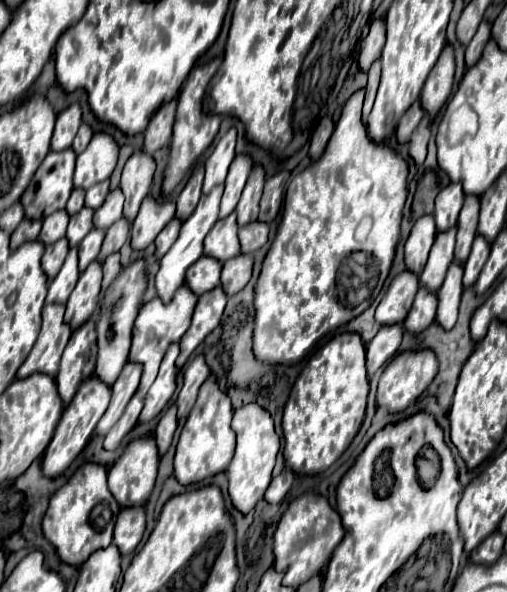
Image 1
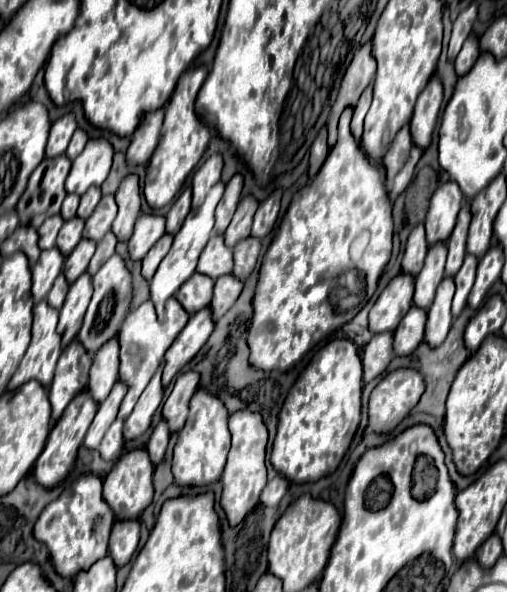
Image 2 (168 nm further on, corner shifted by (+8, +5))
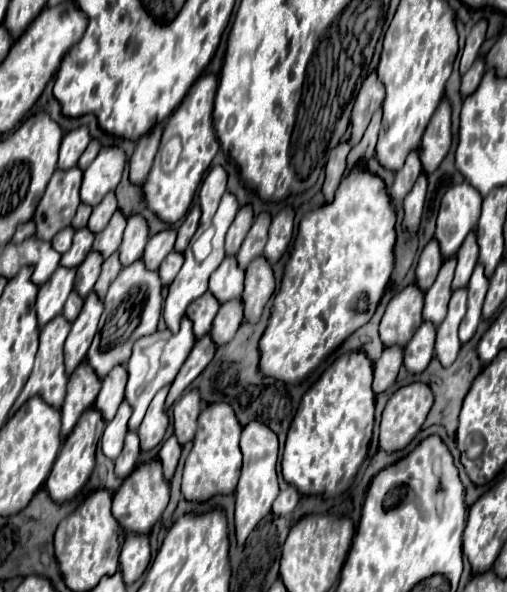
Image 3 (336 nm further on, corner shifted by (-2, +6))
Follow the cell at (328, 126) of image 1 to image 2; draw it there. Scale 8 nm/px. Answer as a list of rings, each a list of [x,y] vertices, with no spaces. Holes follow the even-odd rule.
[[[320,131],[320,135],[316,135],[316,139],[314,139],[312,147],[310,147],[310,169],[308,169],[310,177],[314,177],[314,175],[318,173],[320,165],[322,165],[322,163],[324,163],[324,159],[326,159],[326,155],[328,155],[326,131]]]

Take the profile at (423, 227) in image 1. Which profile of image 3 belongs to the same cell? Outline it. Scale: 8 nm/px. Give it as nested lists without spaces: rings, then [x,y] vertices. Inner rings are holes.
[[[430,240],[420,256],[420,262],[418,262],[418,268],[416,268],[416,286],[426,292],[432,284],[434,284],[434,278],[438,276],[438,270],[442,266],[444,258],[440,254],[440,248],[438,248],[438,242],[436,240]]]

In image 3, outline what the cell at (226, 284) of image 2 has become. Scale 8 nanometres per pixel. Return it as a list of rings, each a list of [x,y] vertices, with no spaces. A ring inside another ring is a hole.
[[[232,300],[232,302],[226,302],[220,306],[220,312],[218,316],[214,318],[214,324],[212,324],[212,340],[216,346],[224,346],[228,344],[236,330],[240,328],[242,324],[242,302],[240,300]]]

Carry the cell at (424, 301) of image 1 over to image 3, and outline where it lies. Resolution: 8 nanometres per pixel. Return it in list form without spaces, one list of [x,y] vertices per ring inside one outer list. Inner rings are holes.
[[[424,322],[414,338],[404,348],[404,366],[410,374],[420,374],[426,370],[430,360],[434,358],[434,340],[436,340],[436,328],[432,322]]]

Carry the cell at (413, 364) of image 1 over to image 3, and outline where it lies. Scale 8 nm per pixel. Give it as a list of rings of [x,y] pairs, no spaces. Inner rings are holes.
[[[420,382],[394,392],[382,412],[380,448],[388,454],[404,450],[420,432],[432,402],[432,390]]]

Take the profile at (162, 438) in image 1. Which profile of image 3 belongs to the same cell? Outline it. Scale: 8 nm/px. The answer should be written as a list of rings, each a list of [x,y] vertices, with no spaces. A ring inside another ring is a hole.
[[[170,436],[160,450],[160,462],[162,462],[162,468],[164,468],[166,480],[172,480],[172,476],[174,476],[174,470],[178,466],[178,458],[180,458],[180,450],[182,448],[180,448],[176,436]]]

